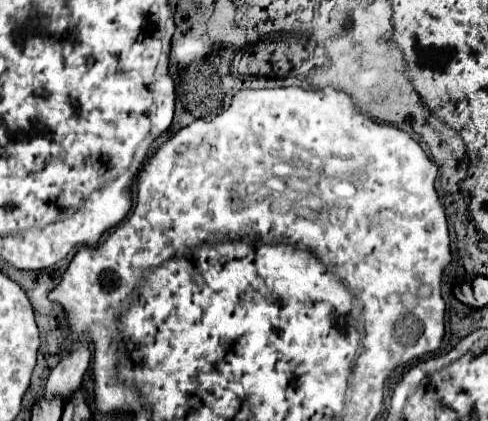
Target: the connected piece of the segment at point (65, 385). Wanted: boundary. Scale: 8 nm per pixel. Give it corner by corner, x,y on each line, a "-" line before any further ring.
80,341
80,345
72,349
66,357
62,357
62,361
50,371
44,395
46,397
60,395
62,399
68,399
68,395
72,395
82,385
82,377
88,369
88,363
90,363
88,343

